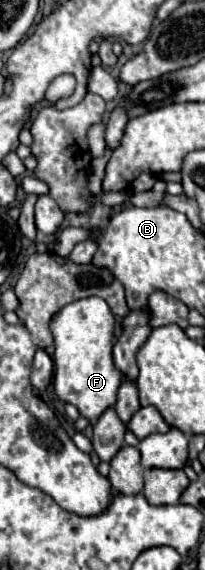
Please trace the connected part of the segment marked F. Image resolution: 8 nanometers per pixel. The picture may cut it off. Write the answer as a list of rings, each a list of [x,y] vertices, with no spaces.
[[[89,296],[75,300],[61,308],[51,320],[51,332],[55,338],[55,394],[73,406],[91,424],[115,404],[117,388],[121,386],[121,374],[113,366],[113,330],[115,316],[103,298]]]

